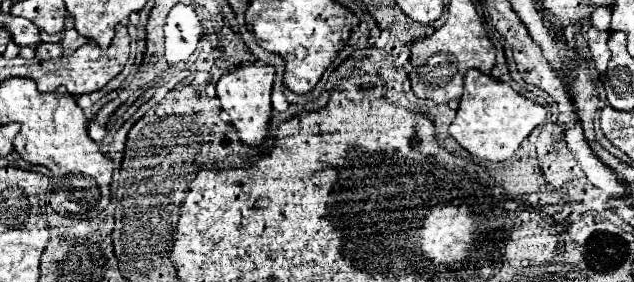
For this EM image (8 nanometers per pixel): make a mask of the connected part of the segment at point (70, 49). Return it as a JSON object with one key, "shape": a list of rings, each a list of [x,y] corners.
{"shape":[[[67,18],[67,22],[65,22],[65,32],[63,32],[63,40],[61,40],[61,44],[63,44],[63,56],[69,56],[69,54],[73,54],[79,46],[83,46],[87,42],[87,38],[85,36],[81,36],[77,30],[75,30],[75,26],[73,26],[73,18]]]}

